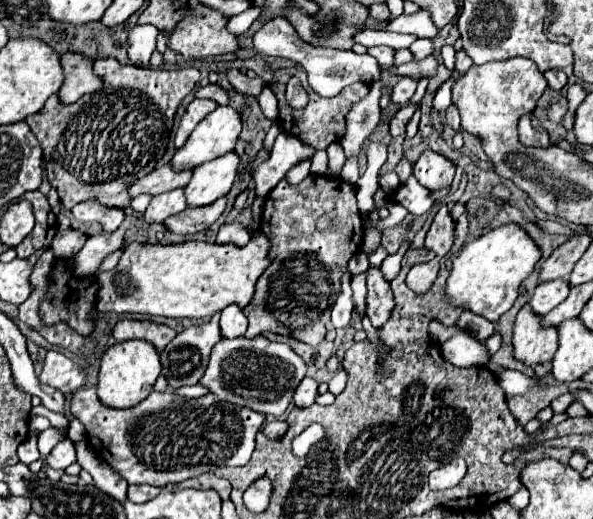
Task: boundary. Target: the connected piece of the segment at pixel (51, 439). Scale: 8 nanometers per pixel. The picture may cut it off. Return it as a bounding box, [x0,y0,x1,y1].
[38,426,66,456]

